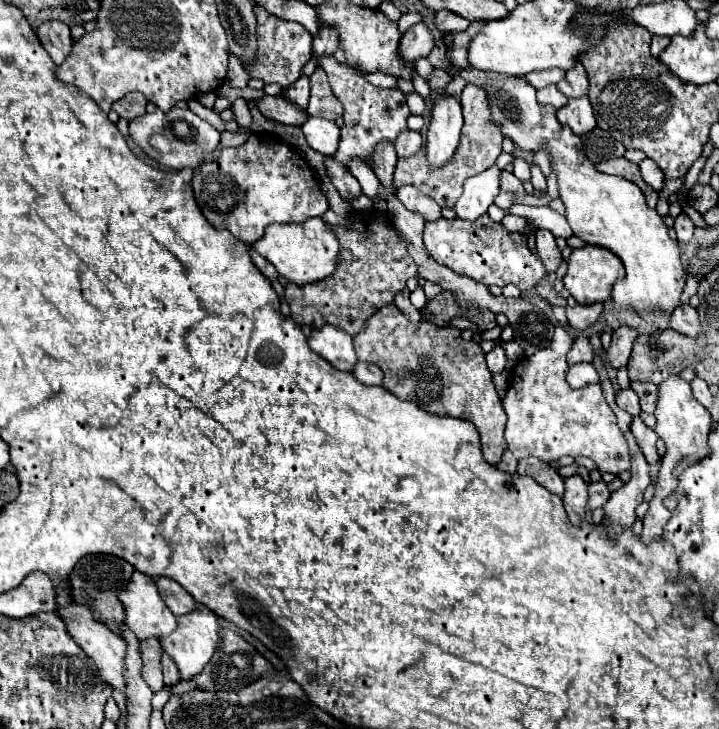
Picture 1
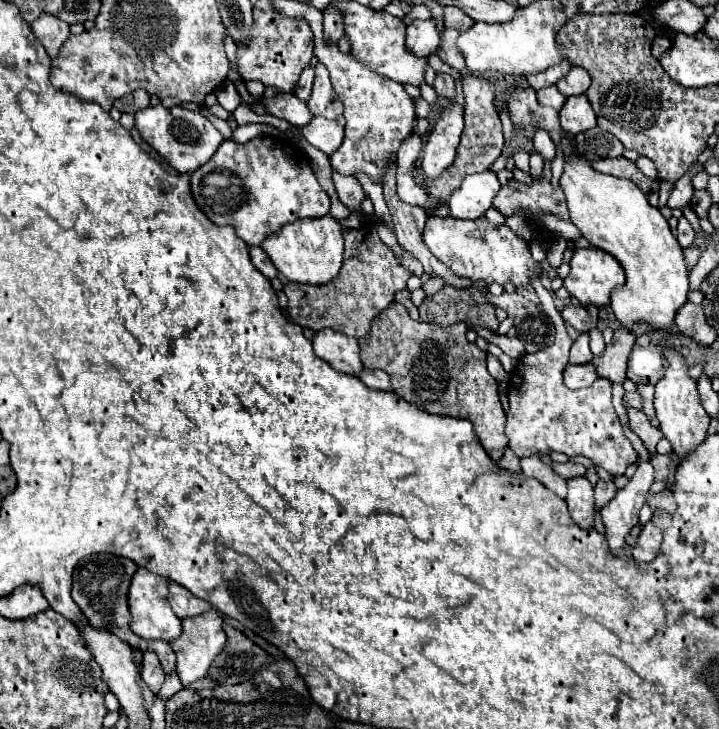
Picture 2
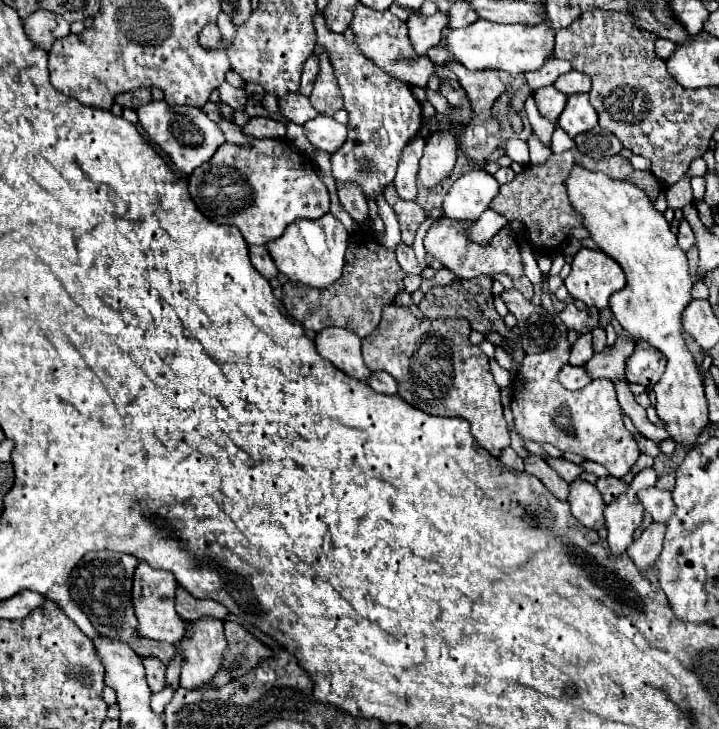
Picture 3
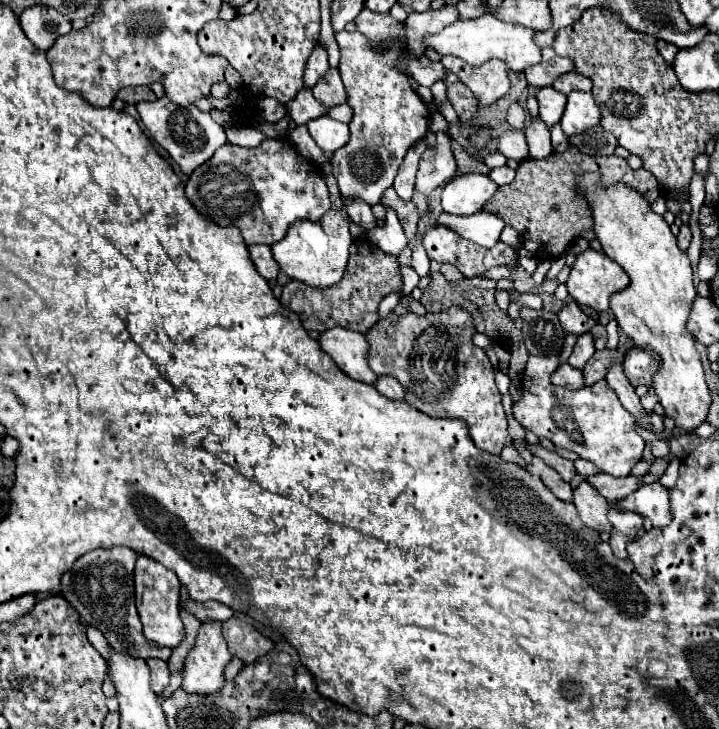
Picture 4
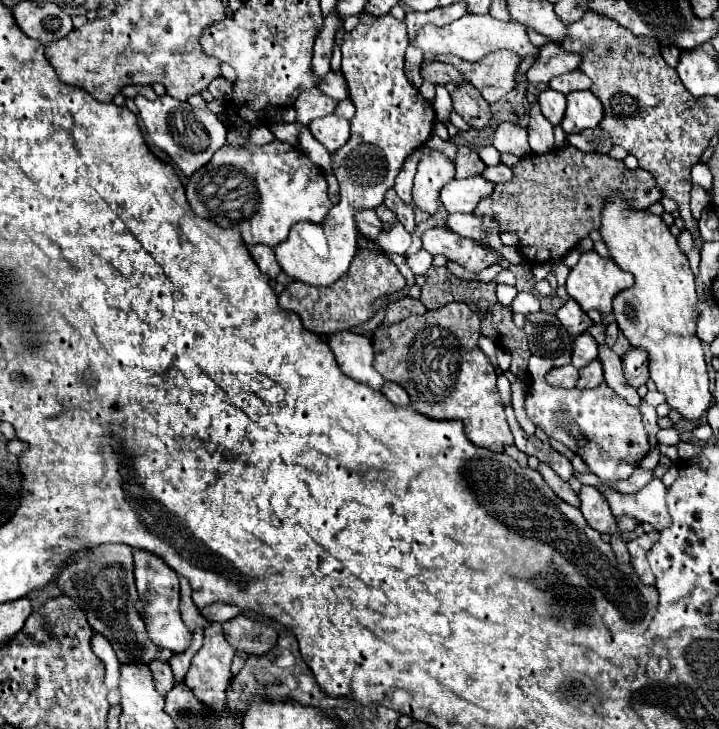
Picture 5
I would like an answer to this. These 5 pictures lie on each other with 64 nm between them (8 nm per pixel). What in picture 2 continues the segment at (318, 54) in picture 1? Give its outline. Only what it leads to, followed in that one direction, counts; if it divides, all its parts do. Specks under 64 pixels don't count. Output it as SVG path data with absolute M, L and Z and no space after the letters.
M334 8L324 10L324 40L328 44L338 44L338 40L344 36L344 24L340 20L340 12Z

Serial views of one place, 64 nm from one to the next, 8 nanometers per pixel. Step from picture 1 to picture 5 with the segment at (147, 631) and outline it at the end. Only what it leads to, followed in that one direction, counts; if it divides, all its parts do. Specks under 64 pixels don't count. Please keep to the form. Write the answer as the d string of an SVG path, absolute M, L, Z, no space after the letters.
M134 550L134 578L136 578L140 602L144 602L142 614L144 614L148 638L160 648L168 648L172 652L184 652L190 646L192 634L184 626L178 610L178 596L180 596L178 574L170 570L158 556L144 550Z

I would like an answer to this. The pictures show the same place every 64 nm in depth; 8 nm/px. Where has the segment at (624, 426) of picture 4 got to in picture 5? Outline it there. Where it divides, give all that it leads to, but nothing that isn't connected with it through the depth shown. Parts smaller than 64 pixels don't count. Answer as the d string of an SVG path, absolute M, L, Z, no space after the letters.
M538 356L530 358L530 386L524 402L528 418L536 428L544 430L548 438L554 438L576 452L590 466L590 472L600 476L604 482L626 480L650 450L640 410L624 404L624 400L620 400L620 396L616 396L616 392L612 392L604 382L592 390L554 388L544 380L544 366L554 366L554 360Z

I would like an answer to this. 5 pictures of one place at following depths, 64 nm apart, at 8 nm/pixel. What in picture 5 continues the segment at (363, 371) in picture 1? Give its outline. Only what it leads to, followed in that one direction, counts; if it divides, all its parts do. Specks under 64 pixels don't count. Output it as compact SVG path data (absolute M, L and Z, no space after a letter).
M384 382L384 386L380 388L380 392L392 402L392 404L396 404L396 406L408 406L410 404L410 398L408 398L408 394L406 394L406 390L404 388L400 388L400 384L396 384L396 382Z

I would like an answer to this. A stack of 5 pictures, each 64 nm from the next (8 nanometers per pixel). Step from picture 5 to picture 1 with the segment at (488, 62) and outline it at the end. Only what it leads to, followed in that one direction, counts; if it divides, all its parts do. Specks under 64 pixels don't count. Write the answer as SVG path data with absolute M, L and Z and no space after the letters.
M474 84L464 86L460 104L462 104L462 112L466 114L466 120L464 120L462 136L460 136L460 142L458 142L458 148L456 148L456 154L452 156L452 160L448 164L444 164L442 168L432 168L428 164L424 148L420 152L416 152L414 156L398 158L396 170L394 170L394 180L392 180L394 190L398 190L406 184L412 184L412 186L420 188L422 194L436 200L442 208L452 208L462 194L464 180L494 166L496 158L502 154L502 134L500 134L500 128L496 128L496 124L490 122L490 112L488 112L488 102L486 102L484 90Z

